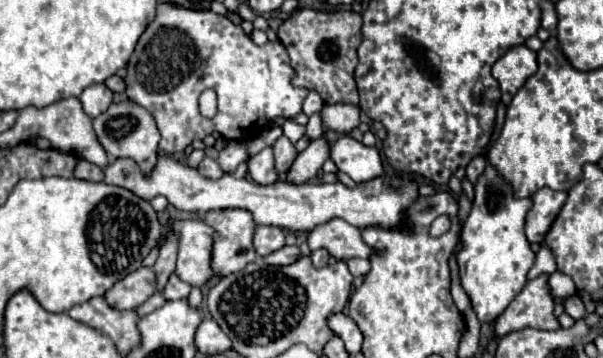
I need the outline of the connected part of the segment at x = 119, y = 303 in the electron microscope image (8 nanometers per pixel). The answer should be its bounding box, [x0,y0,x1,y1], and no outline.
[104,266,156,310]

